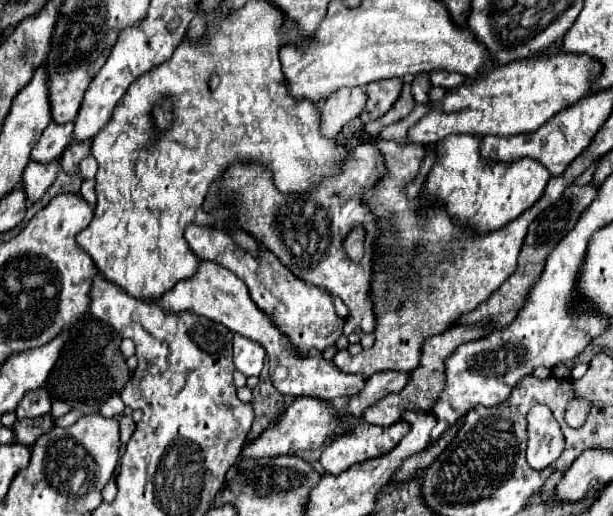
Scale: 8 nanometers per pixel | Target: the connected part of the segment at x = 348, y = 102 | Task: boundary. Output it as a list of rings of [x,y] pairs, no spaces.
[[[343,87],[327,97],[321,105],[321,133],[329,139],[341,133],[343,125],[359,117],[367,101],[363,87]]]

